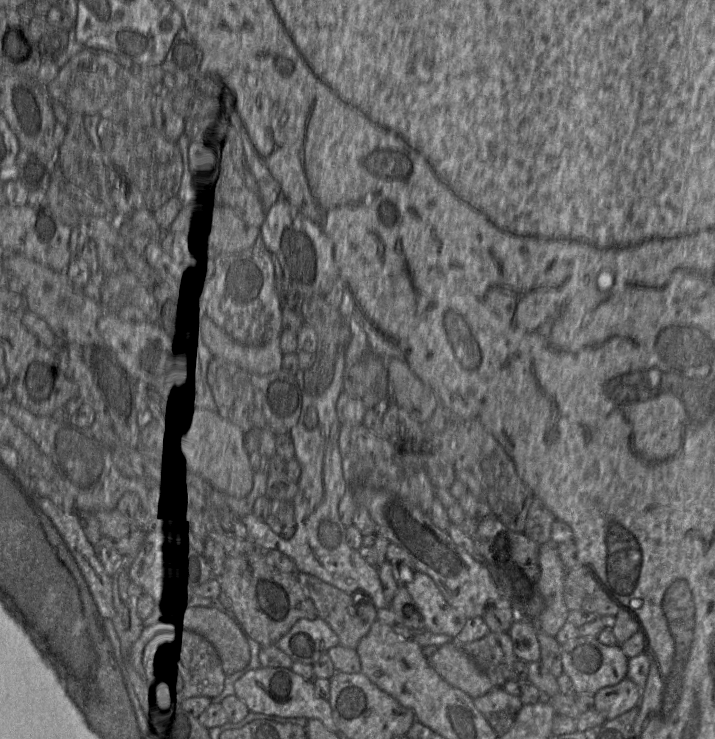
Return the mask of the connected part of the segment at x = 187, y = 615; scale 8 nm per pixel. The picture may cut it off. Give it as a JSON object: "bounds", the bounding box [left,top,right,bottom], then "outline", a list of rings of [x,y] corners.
{"bounds":[173,608,251,675],"outline":[[[194,608],[173,618],[177,627],[205,637],[216,649],[225,675],[244,669],[251,653],[245,634],[237,624],[215,608]]]}

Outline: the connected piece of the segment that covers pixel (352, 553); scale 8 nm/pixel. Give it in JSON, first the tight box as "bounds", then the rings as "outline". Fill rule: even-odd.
{"bounds":[241,315,389,610],"outline":[[[353,315],[344,318],[350,330],[350,339],[346,345],[340,347],[337,353],[334,375],[329,387],[320,395],[313,396],[303,391],[304,370],[299,368],[295,374],[302,389],[301,414],[297,424],[289,431],[294,443],[295,458],[302,470],[298,481],[298,492],[292,501],[295,509],[295,534],[290,539],[284,539],[253,513],[243,516],[241,520],[247,528],[248,538],[258,548],[264,551],[282,552],[295,562],[299,572],[316,576],[327,584],[352,595],[355,600],[371,601],[379,610],[389,606],[384,597],[377,567],[369,565],[357,550],[348,545],[346,526],[338,513],[339,502],[349,486],[343,476],[339,449],[342,424],[337,414],[337,402],[344,391],[345,368],[351,367],[367,354],[372,354],[361,325],[362,317]],[[310,405],[316,409],[318,415],[318,424],[314,428],[307,428],[304,424],[304,416]]]}

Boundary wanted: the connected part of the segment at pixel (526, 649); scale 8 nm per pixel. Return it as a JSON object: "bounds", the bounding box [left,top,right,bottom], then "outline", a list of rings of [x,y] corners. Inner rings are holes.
{"bounds":[508,617,541,663],"outline":[[[518,617],[508,633],[513,643],[517,659],[526,663],[539,662],[541,659],[540,644],[537,637],[538,628],[532,620]]]}

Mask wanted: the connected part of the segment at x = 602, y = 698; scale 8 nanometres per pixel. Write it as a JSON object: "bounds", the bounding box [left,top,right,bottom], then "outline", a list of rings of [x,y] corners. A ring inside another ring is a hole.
{"bounds":[594,677,641,720],"outline":[[[628,677],[614,686],[605,687],[594,695],[595,709],[606,720],[617,716],[638,706],[641,700],[641,689]]]}

